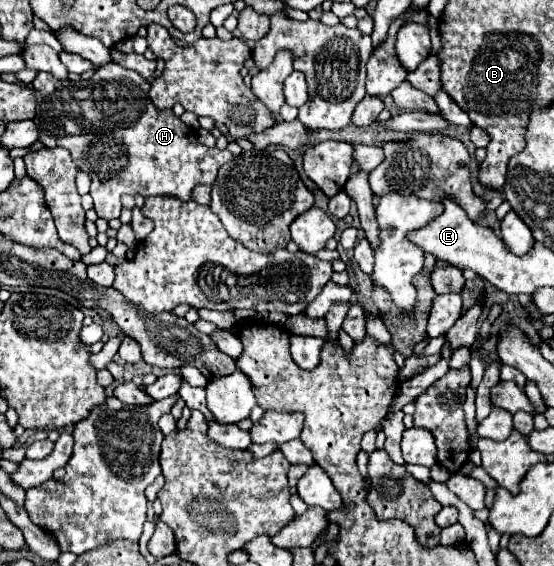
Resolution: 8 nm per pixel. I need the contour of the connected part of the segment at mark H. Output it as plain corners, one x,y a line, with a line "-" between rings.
39,72
35,76
35,80
31,82
33,90
37,94
37,116
35,116
35,124
39,130
39,142
45,148
53,148
53,146
61,146
67,148
71,152
71,158
75,162
75,166
79,170
85,170
91,176
91,196
95,200
95,212
99,218
111,220
111,218
119,218
121,212
121,194
141,194
141,196
177,196
181,200
189,200
191,198
191,190
197,184
213,184
217,178
217,170
225,164
229,164
233,160
233,154
229,150
219,150
219,148
207,148
203,146
195,132
185,126
175,114
173,110
167,112
159,112
157,108
153,108
147,90
149,90
149,82
143,80
141,76
137,76
137,102
139,102
139,110
137,110
137,118
123,118
123,124
113,126
113,128
103,128
99,132
91,132
87,128
81,128
81,134
63,134
59,132
59,136
53,136
53,124
59,128
63,128
65,116
69,118
69,106
65,106
63,98
55,98
55,80
51,74
47,72

